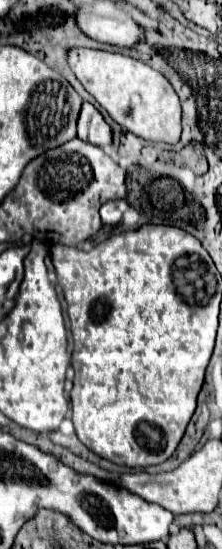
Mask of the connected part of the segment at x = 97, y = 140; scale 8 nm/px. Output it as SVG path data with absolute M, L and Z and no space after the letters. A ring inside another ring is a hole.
M85 101L77 119L77 137L97 147L107 147L111 145L111 139L113 139L111 127L105 123L103 115L91 103L85 103Z

